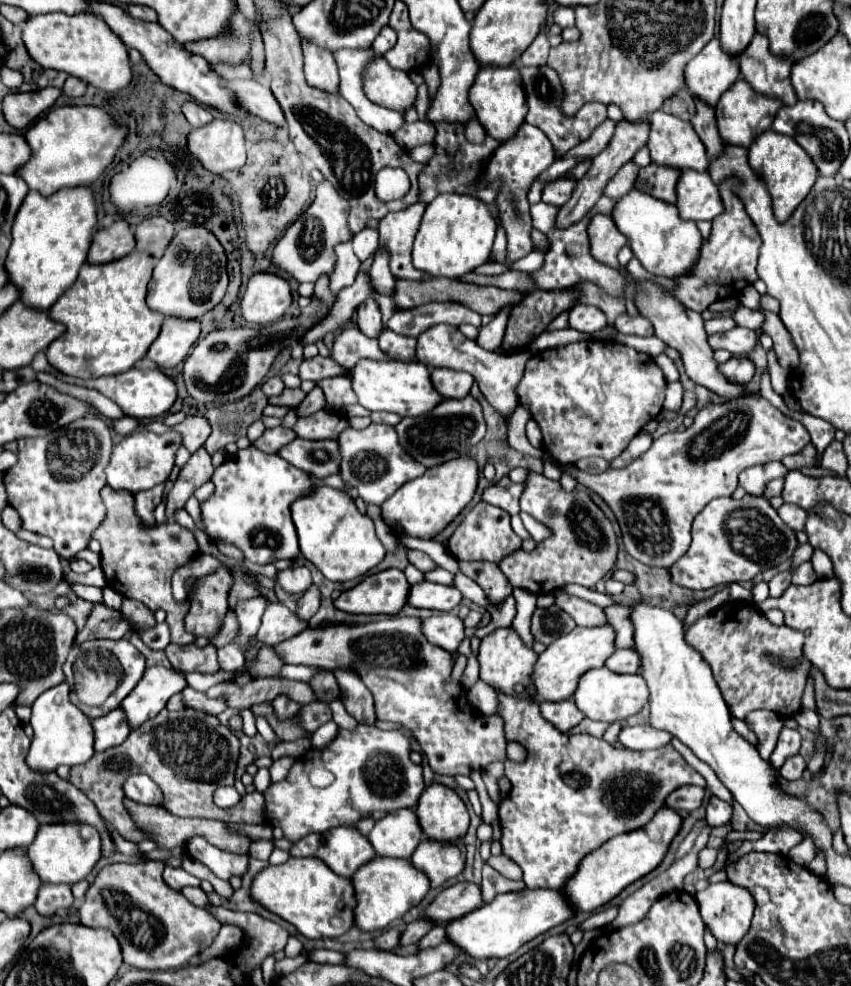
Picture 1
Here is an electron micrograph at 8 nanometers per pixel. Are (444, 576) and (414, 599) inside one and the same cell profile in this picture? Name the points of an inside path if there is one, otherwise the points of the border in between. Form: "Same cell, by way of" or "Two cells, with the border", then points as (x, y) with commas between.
Two cells, with the border (424, 581), (440, 583), (448, 586), (453, 585)

